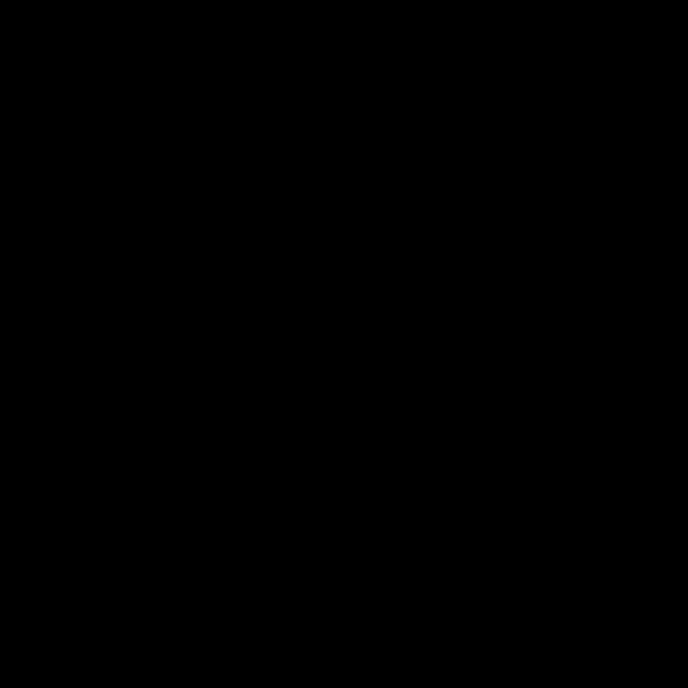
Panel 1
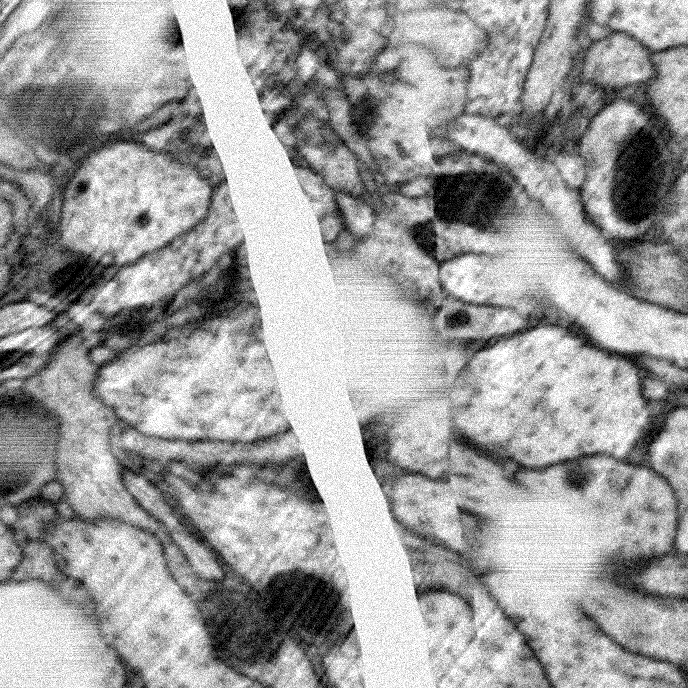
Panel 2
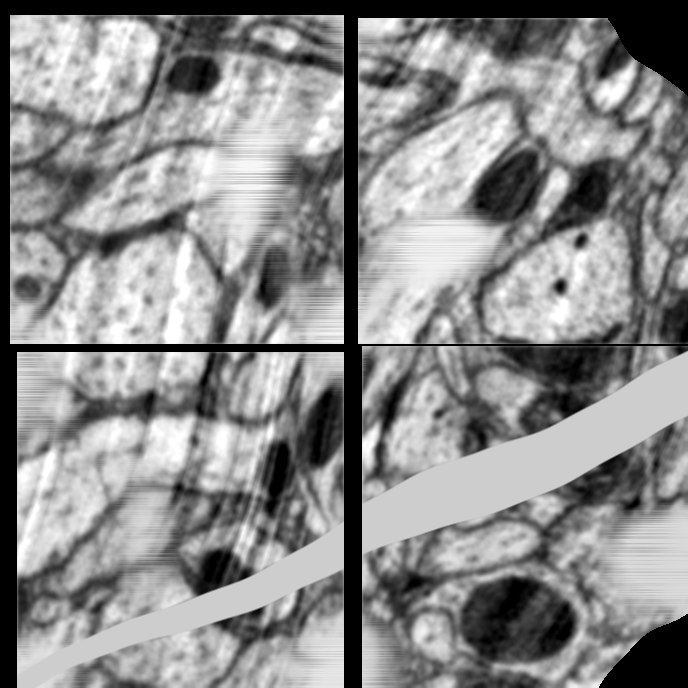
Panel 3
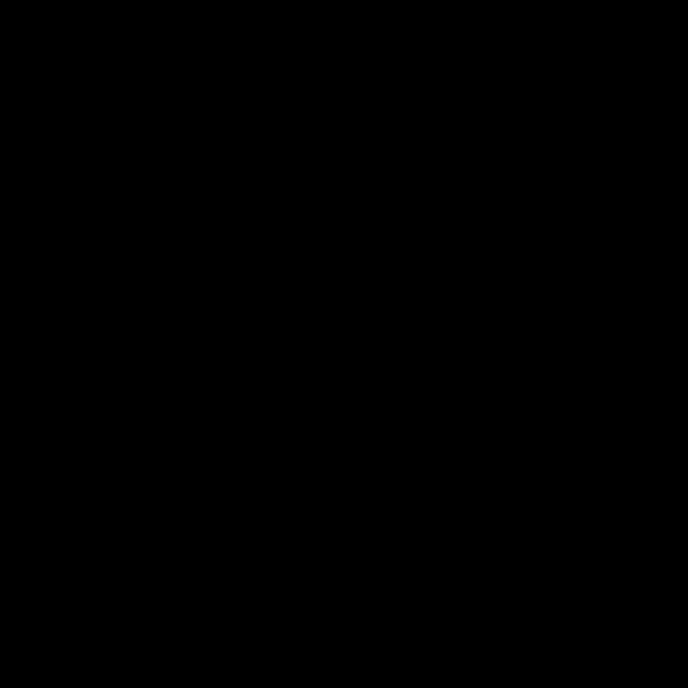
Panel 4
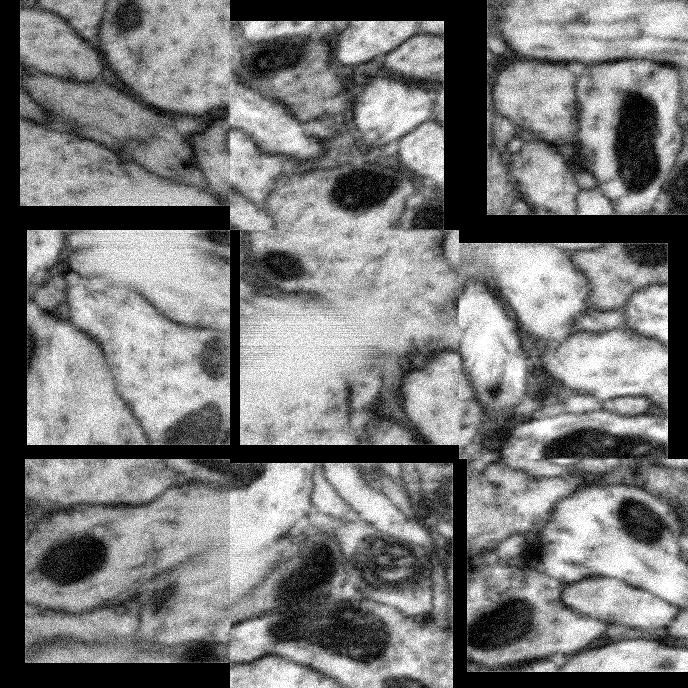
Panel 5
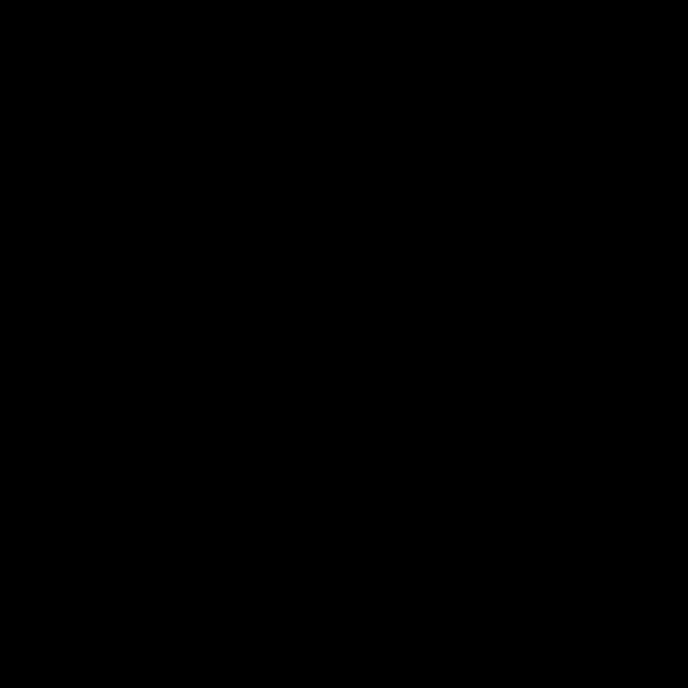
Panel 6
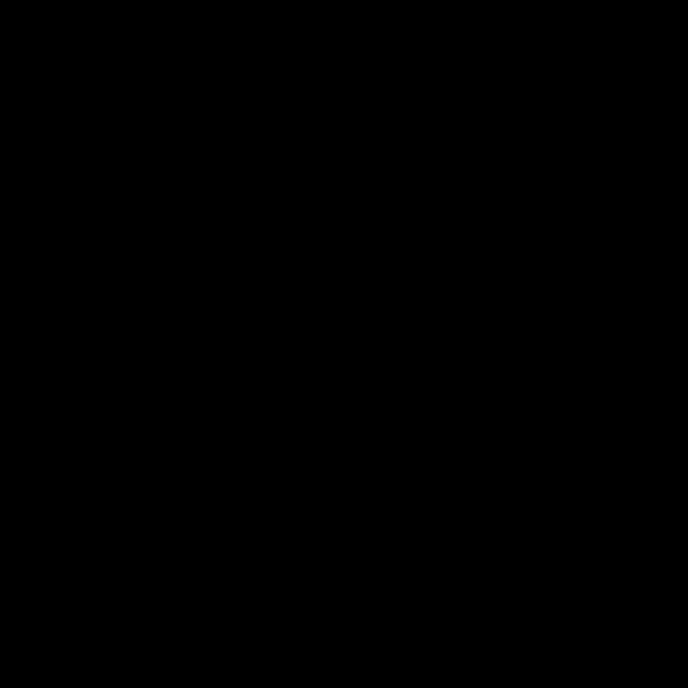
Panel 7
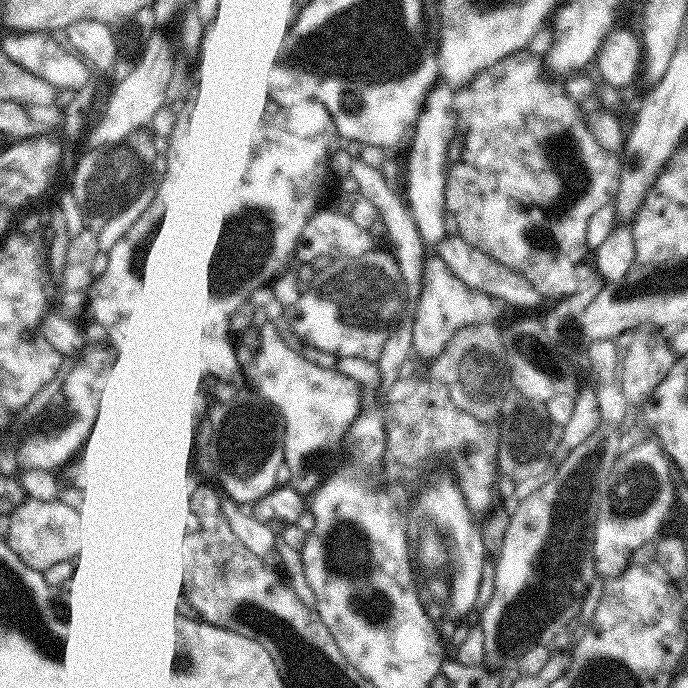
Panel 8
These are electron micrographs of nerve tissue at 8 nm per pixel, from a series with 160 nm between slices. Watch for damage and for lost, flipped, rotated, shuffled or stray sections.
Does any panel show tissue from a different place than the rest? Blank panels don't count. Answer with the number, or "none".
8

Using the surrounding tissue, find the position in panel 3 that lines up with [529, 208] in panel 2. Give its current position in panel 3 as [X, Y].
[291, 475]

